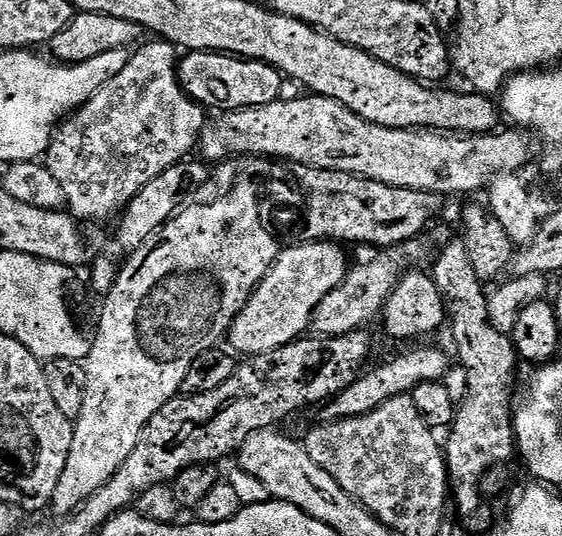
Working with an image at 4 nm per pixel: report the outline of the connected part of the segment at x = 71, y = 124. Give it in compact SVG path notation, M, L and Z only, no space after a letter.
M151 39L151 42L149 41L140 44L128 56L125 63L125 71L121 71L121 75L113 75L113 79L109 79L109 83L105 83L105 87L101 87L101 91L93 94L81 108L76 109L74 113L70 114L54 130L51 145L47 148L45 154L47 170L53 175L53 179L57 179L57 183L61 185L66 208L69 210L71 216L80 223L86 223L86 221L107 221L110 217L112 219L118 218L123 210L126 209L127 204L145 187L149 187L149 183L153 183L153 179L157 179L157 175L169 171L169 167L188 160L196 152L203 126L209 121L208 114L205 112L203 106L197 104L193 98L188 96L179 83L177 56L175 57L175 53L177 54L176 46L172 45L170 41L162 39Z

